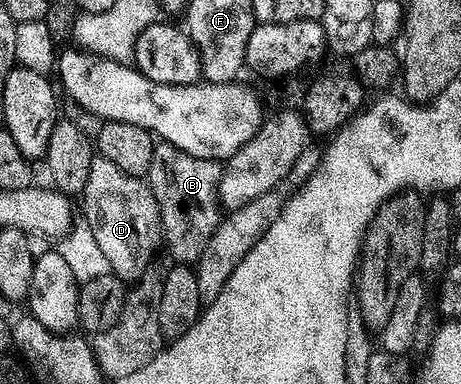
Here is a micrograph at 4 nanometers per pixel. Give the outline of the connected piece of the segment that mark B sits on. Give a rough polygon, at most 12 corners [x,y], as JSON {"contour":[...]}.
{"contour":[[155,144],[148,184],[171,262],[193,266],[224,216],[223,166]]}

